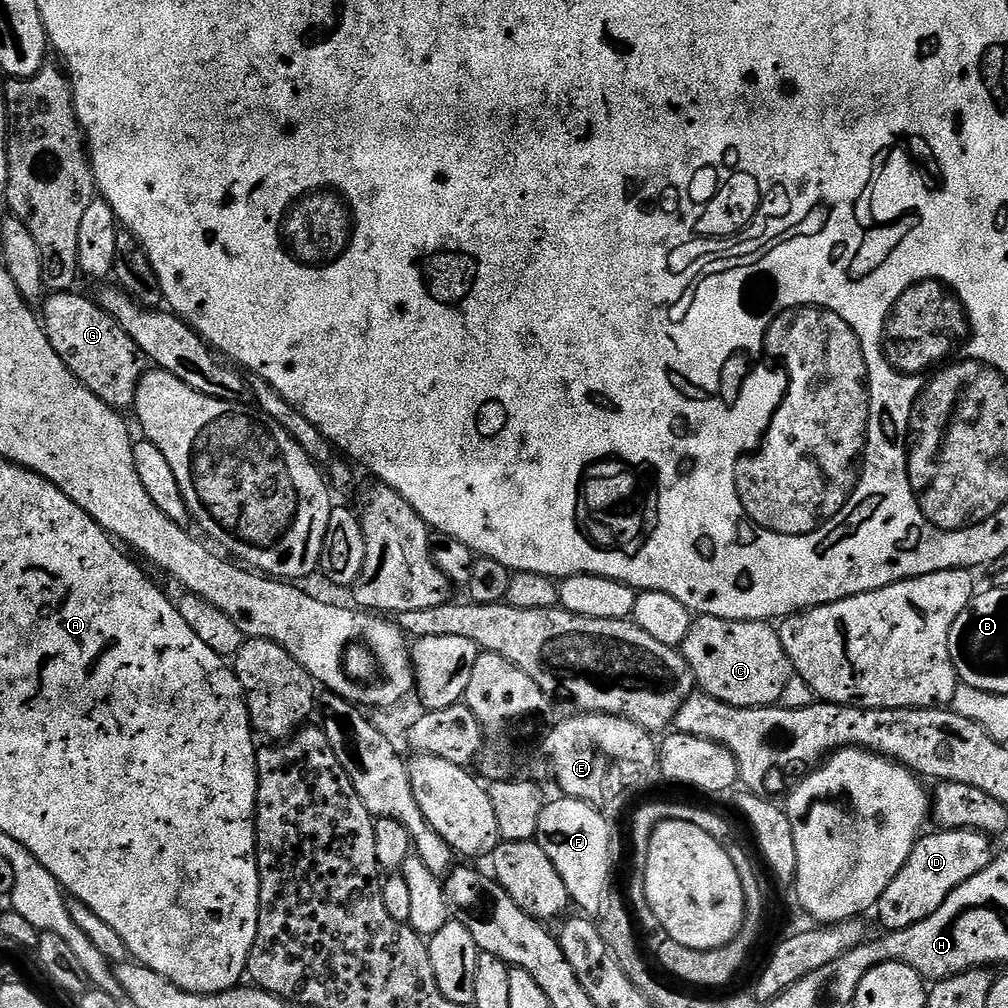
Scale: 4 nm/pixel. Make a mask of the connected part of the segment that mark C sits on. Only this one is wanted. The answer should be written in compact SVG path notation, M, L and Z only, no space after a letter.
M696 616L682 651L696 675L699 691L730 706L770 708L781 703L788 683L794 680L792 663L780 641L779 631L762 620L723 620Z

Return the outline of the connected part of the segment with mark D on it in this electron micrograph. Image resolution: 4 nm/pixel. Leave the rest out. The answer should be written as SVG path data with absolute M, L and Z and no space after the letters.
M945 828L943 830L925 831L910 850L910 858L898 870L894 882L886 886L882 898L874 909L880 915L881 929L901 932L934 914L948 895L962 882L974 878L986 866L990 866L994 849L989 833L975 832L969 828Z

